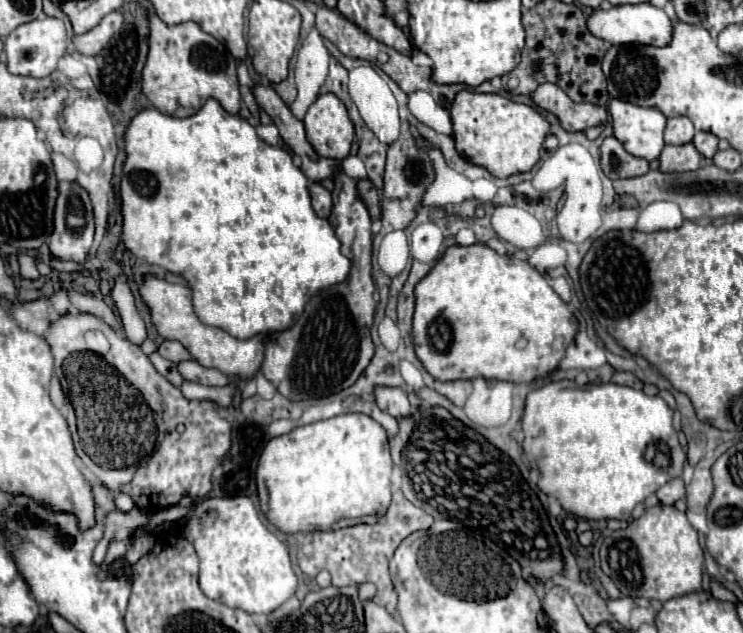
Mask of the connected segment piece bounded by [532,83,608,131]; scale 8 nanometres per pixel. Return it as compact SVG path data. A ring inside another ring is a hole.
M542 83L534 91L532 101L548 113L554 113L562 129L566 131L584 131L588 127L600 127L608 119L604 107L590 103L574 103L558 85L552 83Z

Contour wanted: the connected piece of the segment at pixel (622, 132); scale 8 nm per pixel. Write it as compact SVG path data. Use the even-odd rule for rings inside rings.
M612 99L608 105L612 115L614 137L624 145L624 149L646 161L660 157L664 147L664 127L666 117L656 107L640 107L628 101Z

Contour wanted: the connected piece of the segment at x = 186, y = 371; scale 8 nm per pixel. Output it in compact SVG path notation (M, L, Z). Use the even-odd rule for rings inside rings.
M190 359L190 361L180 361L178 363L178 371L182 373L184 379L194 381L194 383L202 383L202 385L212 385L212 387L226 387L230 383L230 377L224 375L218 369L208 369L202 367L198 361Z

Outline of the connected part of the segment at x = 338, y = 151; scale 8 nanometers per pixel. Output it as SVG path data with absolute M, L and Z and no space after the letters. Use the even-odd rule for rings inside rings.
M334 93L320 95L304 117L306 139L320 157L342 161L350 153L354 139L354 125L346 107Z

